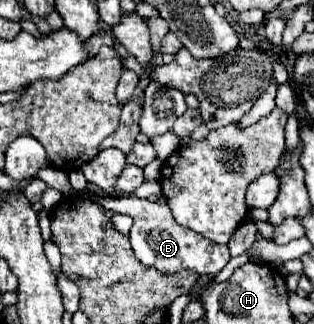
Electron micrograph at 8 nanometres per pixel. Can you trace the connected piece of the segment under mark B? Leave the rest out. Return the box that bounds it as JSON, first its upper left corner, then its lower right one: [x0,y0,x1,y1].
[98,194,230,276]

